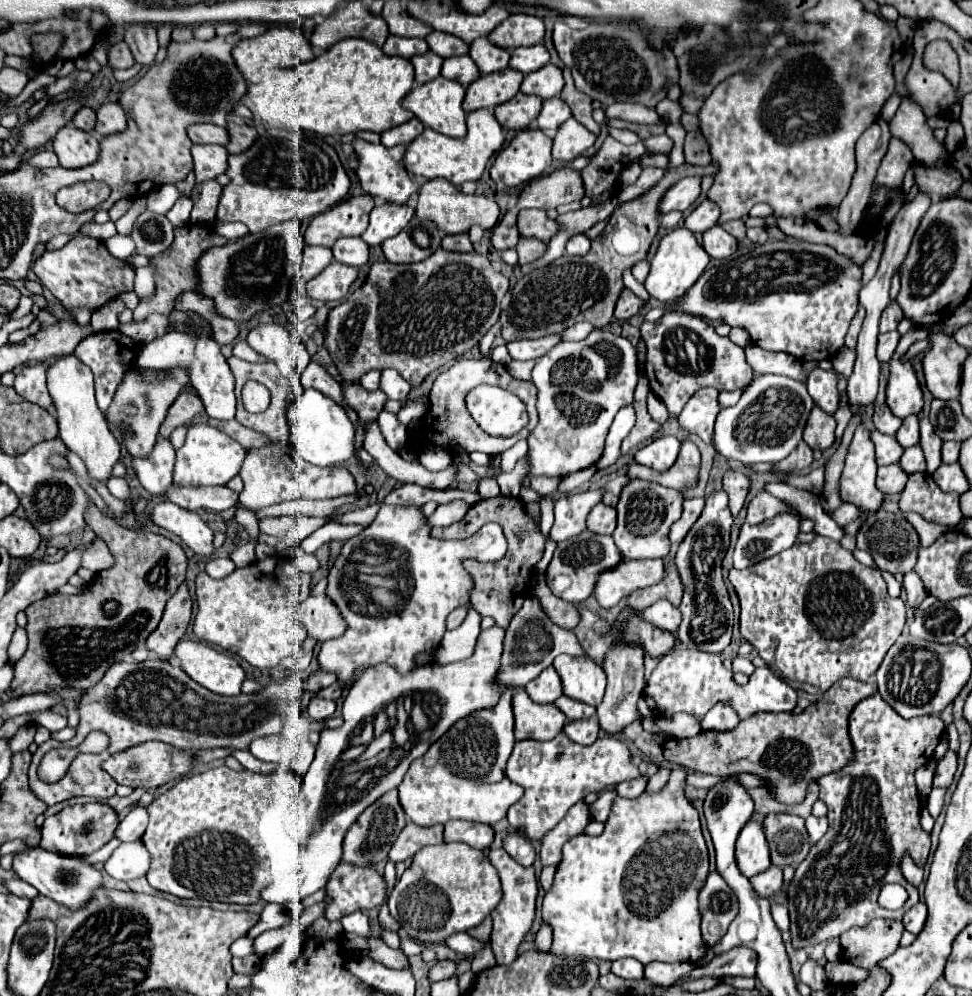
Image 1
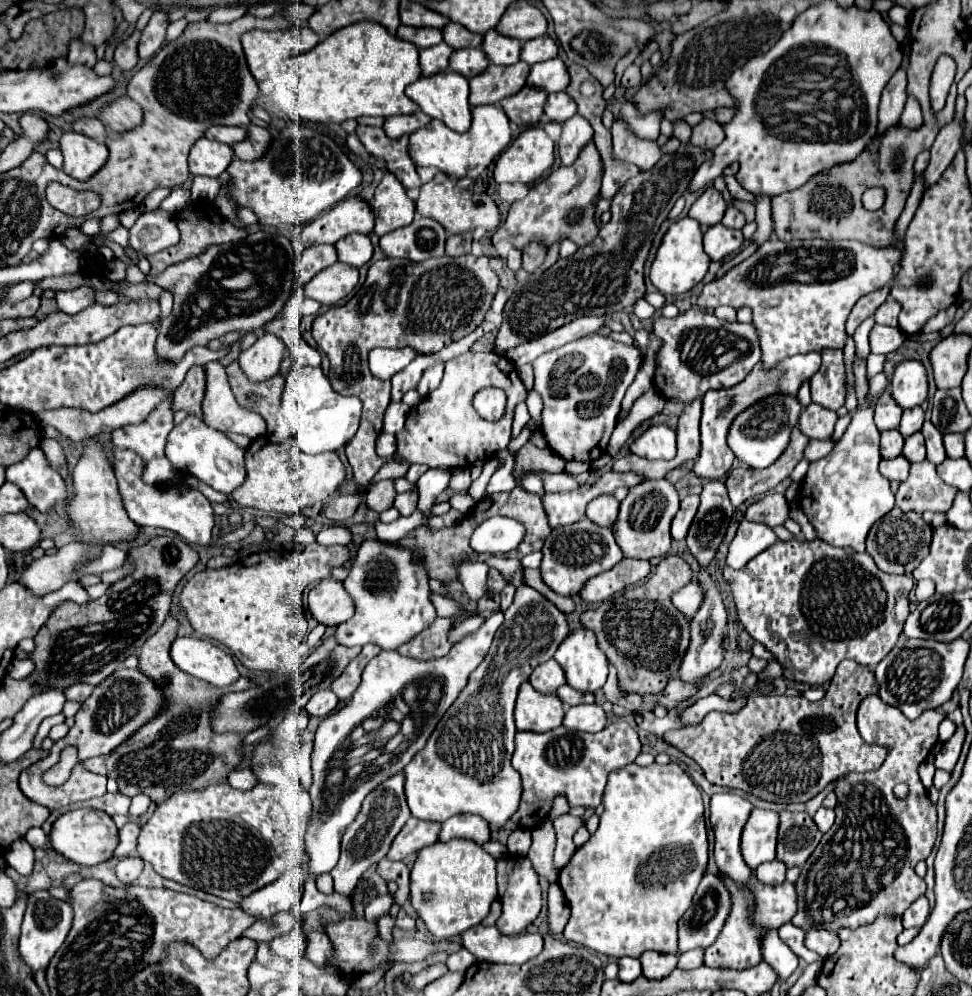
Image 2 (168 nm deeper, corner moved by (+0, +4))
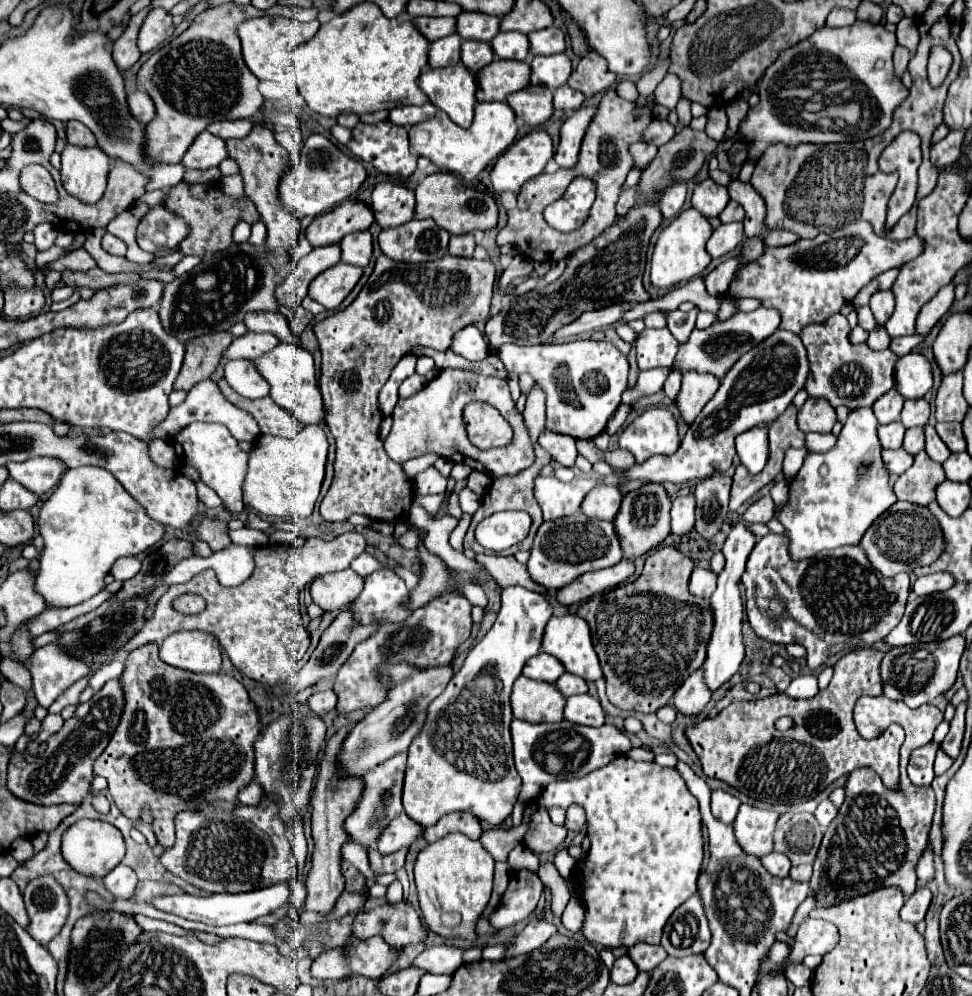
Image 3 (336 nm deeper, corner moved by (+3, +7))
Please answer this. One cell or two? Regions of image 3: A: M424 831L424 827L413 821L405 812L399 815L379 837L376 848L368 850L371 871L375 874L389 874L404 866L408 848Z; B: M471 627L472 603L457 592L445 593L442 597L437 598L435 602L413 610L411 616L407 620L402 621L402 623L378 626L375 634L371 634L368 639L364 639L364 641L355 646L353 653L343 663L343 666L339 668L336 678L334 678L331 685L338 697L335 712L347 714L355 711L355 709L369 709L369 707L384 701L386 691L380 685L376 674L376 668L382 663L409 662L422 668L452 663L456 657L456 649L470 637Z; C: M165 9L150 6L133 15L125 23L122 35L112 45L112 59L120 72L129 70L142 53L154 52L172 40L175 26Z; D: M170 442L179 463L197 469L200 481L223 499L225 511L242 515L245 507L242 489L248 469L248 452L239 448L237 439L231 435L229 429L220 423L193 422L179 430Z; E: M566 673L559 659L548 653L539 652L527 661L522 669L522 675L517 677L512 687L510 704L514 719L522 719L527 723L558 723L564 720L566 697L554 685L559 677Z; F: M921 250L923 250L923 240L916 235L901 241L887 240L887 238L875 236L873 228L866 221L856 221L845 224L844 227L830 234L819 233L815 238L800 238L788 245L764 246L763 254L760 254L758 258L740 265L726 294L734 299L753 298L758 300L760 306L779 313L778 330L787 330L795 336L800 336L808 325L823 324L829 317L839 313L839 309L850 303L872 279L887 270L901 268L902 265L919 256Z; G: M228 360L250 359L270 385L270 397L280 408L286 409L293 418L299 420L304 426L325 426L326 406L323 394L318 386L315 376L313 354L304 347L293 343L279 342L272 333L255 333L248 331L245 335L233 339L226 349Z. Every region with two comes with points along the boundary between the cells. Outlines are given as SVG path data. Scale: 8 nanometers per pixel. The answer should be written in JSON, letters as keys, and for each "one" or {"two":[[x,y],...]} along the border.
{"A":{"two":[[407,848],[401,847],[395,852],[388,854],[382,854],[375,849]]},"B":"one","C":{"two":[[150,9],[144,17],[137,34],[136,45],[141,53]]},"D":"one","E":{"two":[[522,675],[538,680],[553,684]]},"F":"one","G":{"two":[[280,342],[276,343],[261,356],[253,359]]}}

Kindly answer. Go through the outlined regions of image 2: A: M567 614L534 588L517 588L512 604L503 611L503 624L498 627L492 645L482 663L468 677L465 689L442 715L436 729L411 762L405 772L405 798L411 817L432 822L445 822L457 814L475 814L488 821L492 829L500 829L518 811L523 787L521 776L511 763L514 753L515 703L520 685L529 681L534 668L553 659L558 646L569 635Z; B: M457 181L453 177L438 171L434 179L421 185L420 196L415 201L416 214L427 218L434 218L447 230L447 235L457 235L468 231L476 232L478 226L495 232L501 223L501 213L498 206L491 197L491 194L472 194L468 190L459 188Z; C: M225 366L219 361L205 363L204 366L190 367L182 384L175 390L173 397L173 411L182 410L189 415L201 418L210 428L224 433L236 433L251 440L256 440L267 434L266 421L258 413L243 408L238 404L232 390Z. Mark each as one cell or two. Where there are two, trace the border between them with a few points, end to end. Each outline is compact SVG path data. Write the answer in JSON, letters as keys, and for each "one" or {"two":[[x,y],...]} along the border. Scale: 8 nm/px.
{"A":"one","B":"one","C":{"two":[[204,366],[205,387],[200,406],[202,418]]}}

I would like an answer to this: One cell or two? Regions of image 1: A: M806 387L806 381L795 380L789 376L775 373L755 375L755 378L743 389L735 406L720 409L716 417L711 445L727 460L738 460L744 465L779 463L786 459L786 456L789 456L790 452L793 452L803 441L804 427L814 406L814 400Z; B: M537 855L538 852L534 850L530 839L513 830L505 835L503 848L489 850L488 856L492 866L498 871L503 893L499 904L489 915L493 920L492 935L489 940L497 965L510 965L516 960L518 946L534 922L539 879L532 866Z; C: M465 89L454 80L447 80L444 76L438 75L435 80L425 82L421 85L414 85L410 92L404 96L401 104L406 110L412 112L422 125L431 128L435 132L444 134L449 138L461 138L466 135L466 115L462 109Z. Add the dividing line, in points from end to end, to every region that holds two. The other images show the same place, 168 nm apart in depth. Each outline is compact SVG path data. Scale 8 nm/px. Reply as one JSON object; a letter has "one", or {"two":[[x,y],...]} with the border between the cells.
{"A":"one","B":{"two":[[502,848],[521,865],[531,867]]},"C":"one"}

